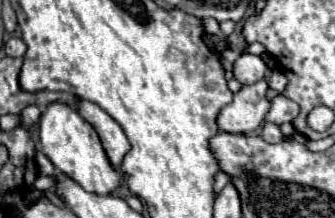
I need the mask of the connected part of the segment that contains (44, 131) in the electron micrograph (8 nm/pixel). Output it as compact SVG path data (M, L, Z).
M53 101L45 107L45 111L39 117L39 143L41 143L41 151L55 165L55 169L77 181L85 191L97 195L109 195L123 181L121 171L107 161L107 155L103 153L95 129L79 115L75 107L67 103Z

